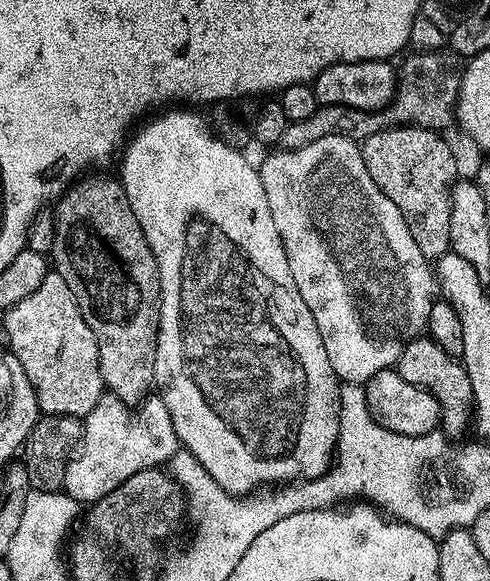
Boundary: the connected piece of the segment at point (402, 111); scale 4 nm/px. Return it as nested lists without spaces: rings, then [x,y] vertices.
[[[435,51],[409,54],[409,59],[398,67],[398,86],[396,95],[392,102],[386,107],[381,107],[378,111],[359,111],[353,107],[343,107],[342,105],[321,105],[311,117],[306,117],[306,121],[294,121],[289,123],[286,133],[282,133],[279,146],[286,151],[302,149],[302,145],[314,145],[314,141],[322,141],[322,137],[334,137],[341,135],[347,139],[363,141],[369,139],[374,133],[386,131],[389,127],[424,127],[428,131],[444,133],[448,126],[453,126],[456,114],[456,98],[460,96],[461,72],[456,71],[456,67],[448,59],[443,59],[443,54]]]

